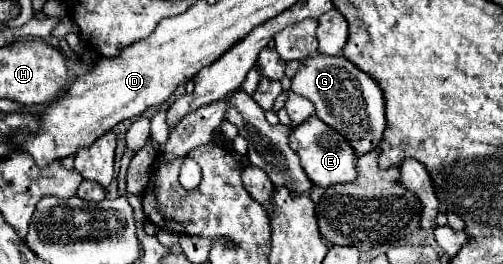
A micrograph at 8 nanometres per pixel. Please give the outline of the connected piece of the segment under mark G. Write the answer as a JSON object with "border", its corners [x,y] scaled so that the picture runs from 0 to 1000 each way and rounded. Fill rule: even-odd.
{"border":[[[618,205],[602,220],[598,258],[579,303],[579,341],[614,371],[626,394],[630,447],[690,523],[710,591],[722,591],[753,553],[769,462],[761,348],[738,288],[718,273],[690,220],[642,205]]]}

